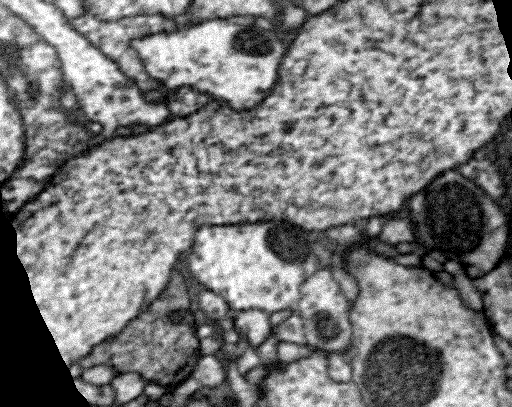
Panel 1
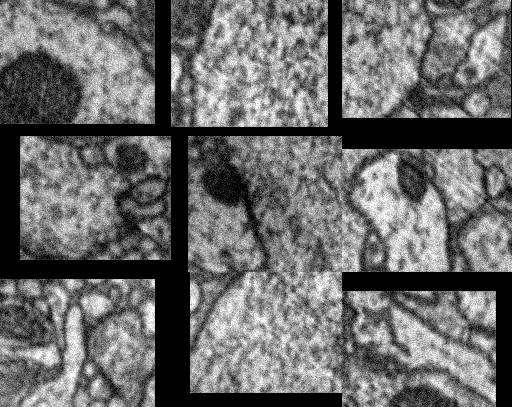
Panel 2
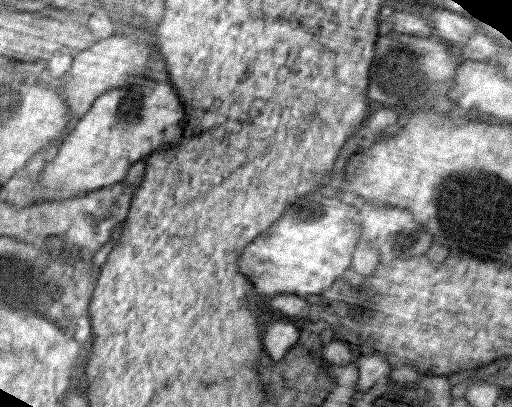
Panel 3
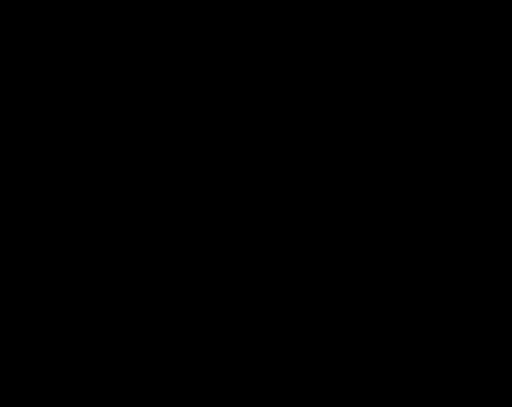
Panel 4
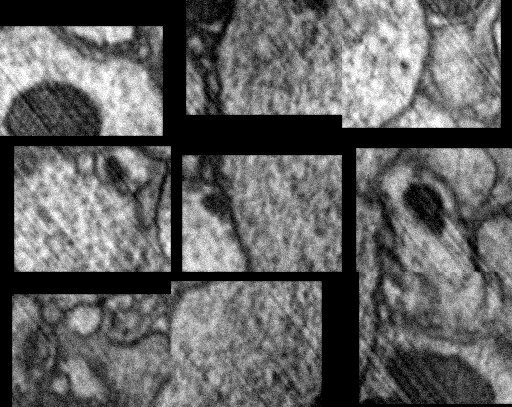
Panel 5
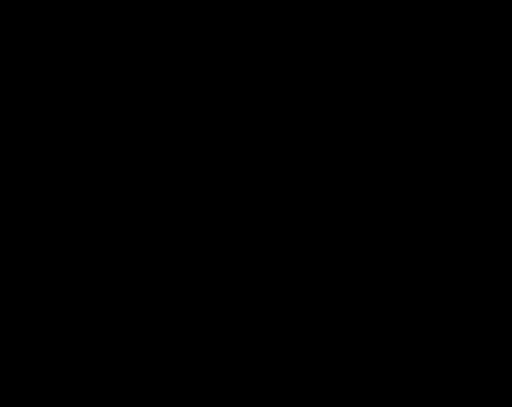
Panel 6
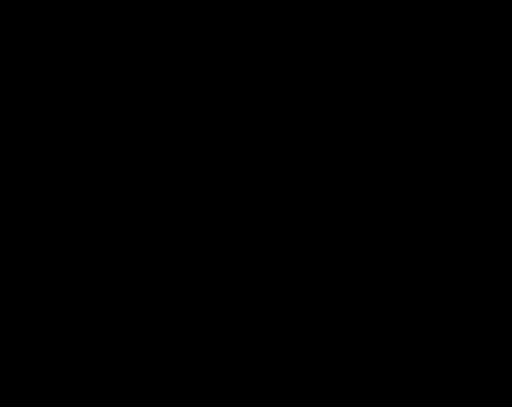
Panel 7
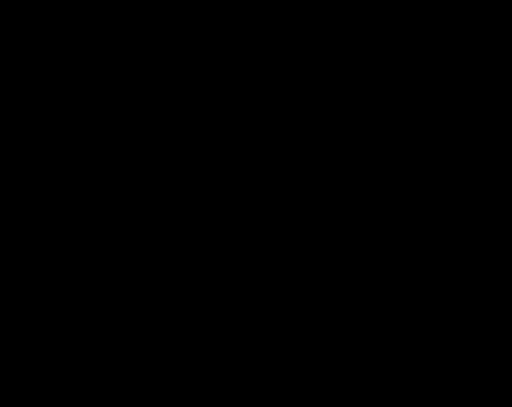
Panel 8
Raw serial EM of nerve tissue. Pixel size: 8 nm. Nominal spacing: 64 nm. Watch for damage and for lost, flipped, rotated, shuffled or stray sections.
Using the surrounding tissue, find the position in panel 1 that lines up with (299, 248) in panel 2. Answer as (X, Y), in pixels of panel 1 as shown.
(205, 190)

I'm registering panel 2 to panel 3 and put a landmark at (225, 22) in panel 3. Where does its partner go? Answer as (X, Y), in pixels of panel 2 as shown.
(368, 41)

